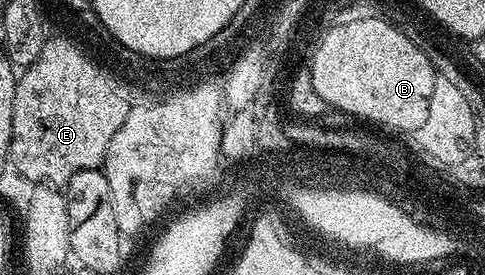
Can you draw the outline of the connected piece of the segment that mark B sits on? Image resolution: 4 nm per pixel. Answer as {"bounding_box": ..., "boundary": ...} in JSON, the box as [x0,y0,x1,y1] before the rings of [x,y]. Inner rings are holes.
{"bounding_box":[312,16,432,128],"boundary":[[[384,16],[377,18],[370,18],[364,20],[355,20],[346,24],[340,24],[338,27],[330,27],[327,32],[322,36],[319,43],[313,52],[312,58],[312,78],[314,90],[318,92],[322,100],[328,102],[333,110],[343,110],[345,115],[353,113],[355,115],[367,115],[370,118],[377,118],[381,122],[386,122],[390,128],[399,126],[401,128],[420,126],[424,122],[425,110],[427,110],[428,93],[432,87],[432,73],[429,65],[432,60],[424,55],[424,51],[415,46],[410,39],[407,38],[405,31],[399,26],[391,26],[390,23],[384,19]]]}

